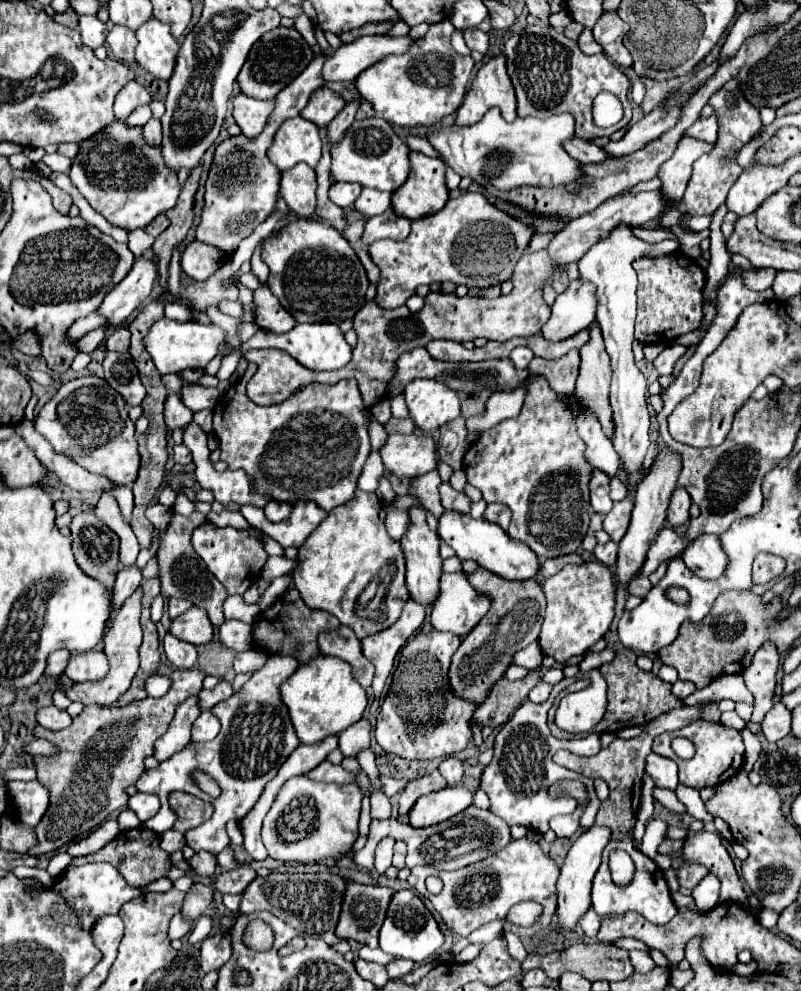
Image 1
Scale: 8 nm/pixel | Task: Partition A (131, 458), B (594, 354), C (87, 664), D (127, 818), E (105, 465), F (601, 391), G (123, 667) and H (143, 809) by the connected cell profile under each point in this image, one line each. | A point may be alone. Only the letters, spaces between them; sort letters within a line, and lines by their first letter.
A E
B F
C
D
G
H

